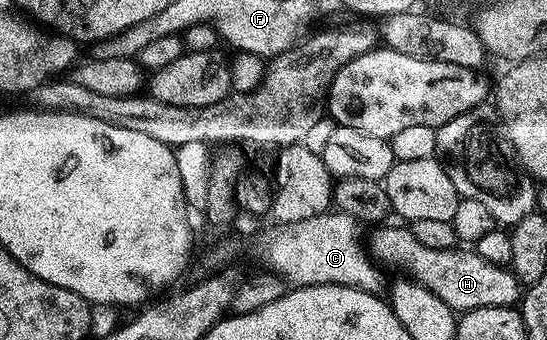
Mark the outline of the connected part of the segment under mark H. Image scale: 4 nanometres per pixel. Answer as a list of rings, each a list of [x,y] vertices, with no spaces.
[[[377,227],[373,233],[373,247],[371,245],[371,253],[374,258],[379,259],[382,257],[383,260],[387,261],[392,258],[395,261],[399,261],[403,266],[409,268],[408,273],[414,280],[420,282],[421,285],[425,285],[435,295],[439,295],[439,299],[443,299],[443,303],[447,303],[447,307],[451,307],[455,311],[464,311],[466,309],[478,309],[479,307],[503,307],[504,305],[513,307],[520,302],[523,296],[523,285],[519,280],[516,273],[513,272],[512,268],[496,265],[495,263],[487,263],[487,259],[483,259],[475,251],[469,251],[469,253],[461,253],[462,251],[452,251],[450,249],[432,249],[431,247],[423,247],[423,243],[419,243],[419,239],[415,239],[412,228],[401,227],[405,229],[381,229],[385,227]]]

